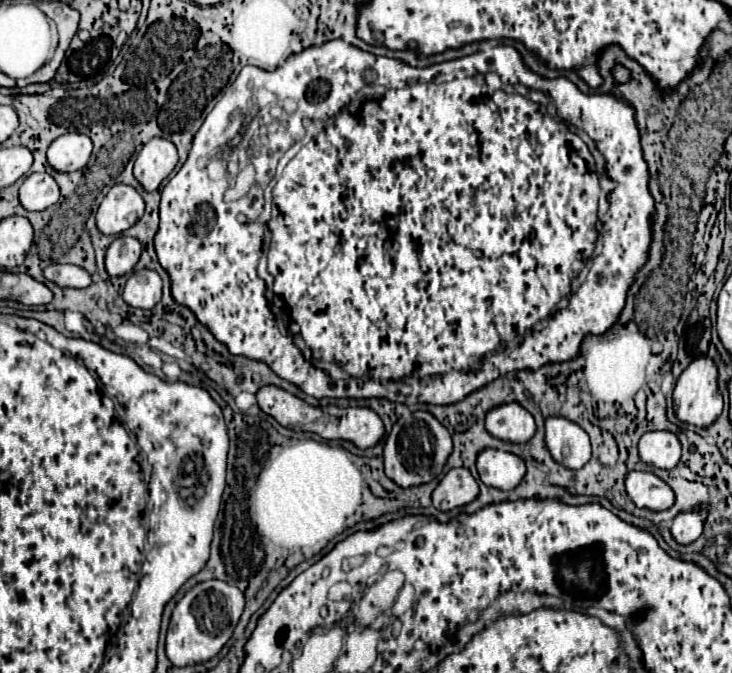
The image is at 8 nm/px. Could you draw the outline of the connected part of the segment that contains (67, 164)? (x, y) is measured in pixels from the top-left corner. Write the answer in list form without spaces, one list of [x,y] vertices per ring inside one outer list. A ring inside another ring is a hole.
[[[65,134],[51,142],[47,160],[59,172],[75,172],[89,162],[91,148],[91,138],[87,138],[85,134]]]

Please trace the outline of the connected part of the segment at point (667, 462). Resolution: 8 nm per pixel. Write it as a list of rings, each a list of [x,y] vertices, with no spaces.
[[[653,430],[641,436],[639,454],[643,462],[659,468],[675,468],[681,458],[681,442],[669,430]]]

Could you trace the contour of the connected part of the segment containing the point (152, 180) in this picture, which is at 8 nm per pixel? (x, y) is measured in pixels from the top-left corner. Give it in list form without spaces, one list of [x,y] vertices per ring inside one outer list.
[[[153,138],[139,152],[133,174],[147,192],[153,192],[173,172],[175,166],[177,166],[175,144],[167,142],[165,138]]]

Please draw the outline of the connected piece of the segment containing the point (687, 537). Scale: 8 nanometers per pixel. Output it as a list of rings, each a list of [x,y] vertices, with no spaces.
[[[697,506],[695,510],[689,512],[679,512],[671,524],[671,532],[673,538],[681,544],[689,544],[693,540],[697,540],[703,532],[703,524],[707,518],[707,508],[705,506]]]

